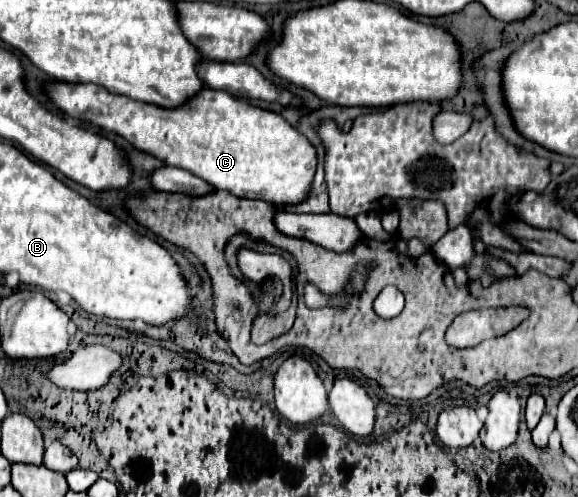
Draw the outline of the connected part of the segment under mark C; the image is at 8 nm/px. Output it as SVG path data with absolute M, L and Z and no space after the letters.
M57 83L49 87L51 101L69 117L79 121L89 121L99 125L101 129L119 133L125 137L133 147L151 153L153 157L161 159L171 167L189 169L193 175L203 177L215 189L229 191L237 197L245 199L263 199L277 207L289 207L303 203L311 193L311 183L317 169L317 149L293 129L279 113L255 107L241 99L231 97L225 91L203 89L195 99L185 103L177 109L163 109L153 103L133 101L123 95L113 95L99 85L71 85L71 83Z

